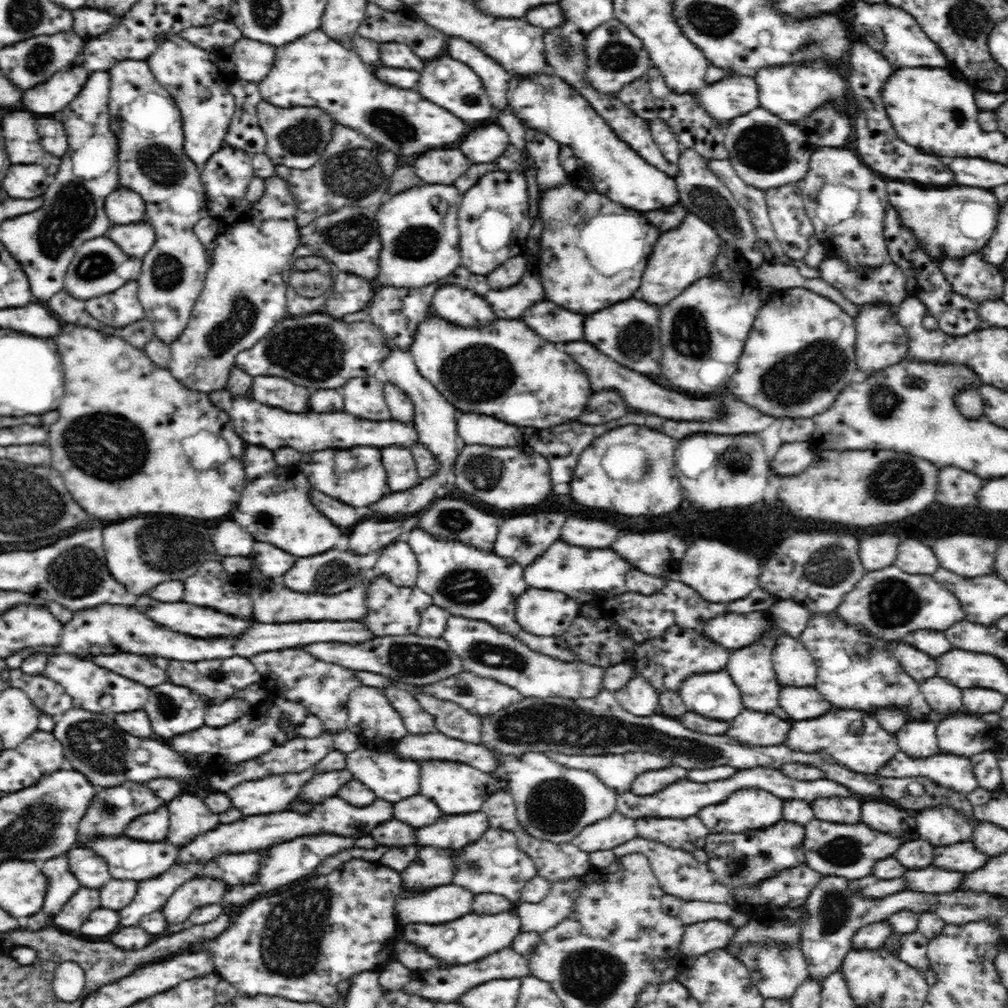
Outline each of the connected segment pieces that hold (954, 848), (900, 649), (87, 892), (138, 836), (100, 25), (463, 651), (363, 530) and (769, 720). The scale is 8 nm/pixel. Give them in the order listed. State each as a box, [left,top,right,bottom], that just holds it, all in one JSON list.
[[931,842,988,872],[886,640,937,683],[53,888,100,932],[125,810,168,842],[73,6,119,38],[442,615,602,698],[348,516,418,554],[726,710,790,746]]

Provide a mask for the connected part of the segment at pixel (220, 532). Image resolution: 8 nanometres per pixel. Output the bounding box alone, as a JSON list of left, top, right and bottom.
[214,522,254,558]

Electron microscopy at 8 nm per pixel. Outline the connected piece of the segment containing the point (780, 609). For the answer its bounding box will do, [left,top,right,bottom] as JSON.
[769,599,812,639]

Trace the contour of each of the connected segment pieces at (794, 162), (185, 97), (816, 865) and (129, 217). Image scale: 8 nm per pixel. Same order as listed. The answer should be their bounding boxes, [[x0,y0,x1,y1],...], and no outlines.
[[724,106,816,190],[146,35,236,172],[804,819,902,880],[104,188,146,225]]

